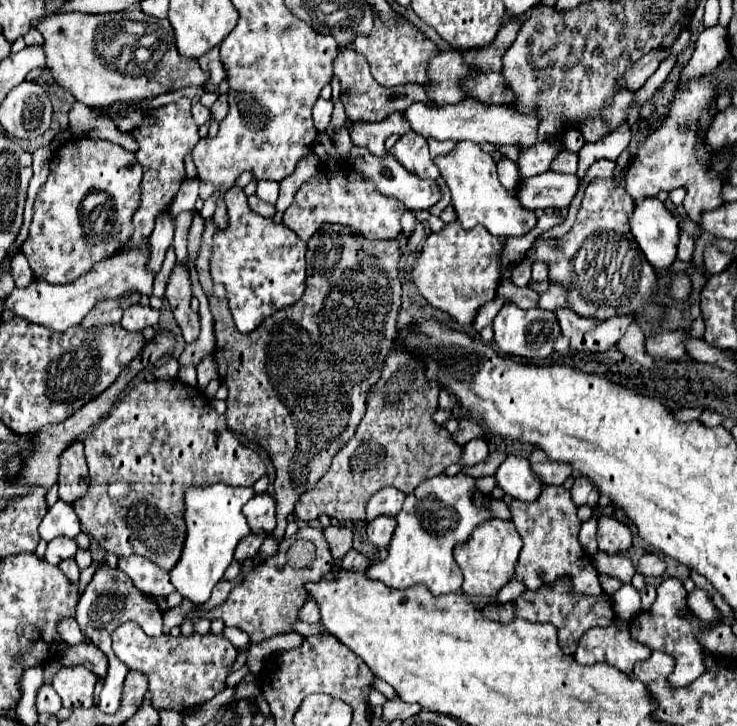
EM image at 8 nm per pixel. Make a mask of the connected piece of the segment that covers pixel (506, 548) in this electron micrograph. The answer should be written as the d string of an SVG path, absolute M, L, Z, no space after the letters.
M490 518L488 522L476 526L472 538L468 538L468 542L464 542L462 546L456 546L454 550L454 558L464 572L462 590L472 596L496 596L496 592L512 578L520 546L520 534L512 520Z

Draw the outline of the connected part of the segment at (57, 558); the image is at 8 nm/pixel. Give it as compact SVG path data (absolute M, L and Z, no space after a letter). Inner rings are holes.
M54 538L50 544L48 544L48 550L46 550L46 560L50 564L58 564L66 558L72 558L76 556L78 552L78 544L74 538Z

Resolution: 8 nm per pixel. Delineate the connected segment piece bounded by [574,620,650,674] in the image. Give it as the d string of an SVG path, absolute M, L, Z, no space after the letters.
M616 620L608 628L592 628L580 638L574 654L577 662L590 665L606 662L624 674L632 674L638 660L646 660L650 648L630 636L628 622Z

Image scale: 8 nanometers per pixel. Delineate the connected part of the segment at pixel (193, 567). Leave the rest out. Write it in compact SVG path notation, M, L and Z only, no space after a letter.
M212 484L212 486L192 486L184 494L184 524L186 540L180 562L170 570L170 580L174 588L188 600L202 604L210 598L212 588L224 576L226 568L234 560L234 550L240 538L244 538L250 528L242 514L242 506L254 496L252 488Z

